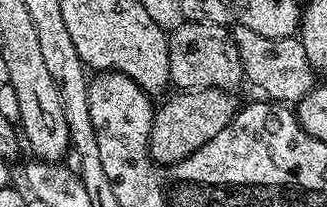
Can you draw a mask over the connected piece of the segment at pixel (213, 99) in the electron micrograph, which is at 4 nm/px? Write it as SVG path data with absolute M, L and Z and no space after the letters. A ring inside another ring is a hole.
M191 89L177 91L174 94L174 97L167 98L158 109L156 106L149 122L149 159L158 165L174 165L199 151L199 147L215 139L215 135L219 135L219 131L223 131L223 127L231 123L239 108L239 101L233 98L236 96L223 89Z

